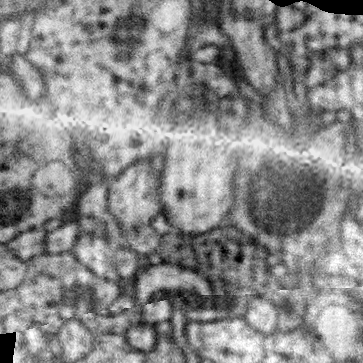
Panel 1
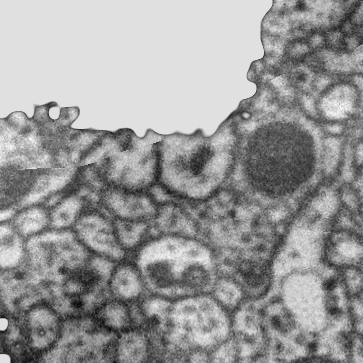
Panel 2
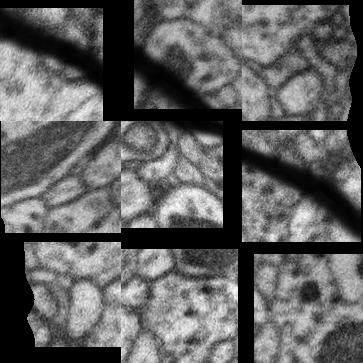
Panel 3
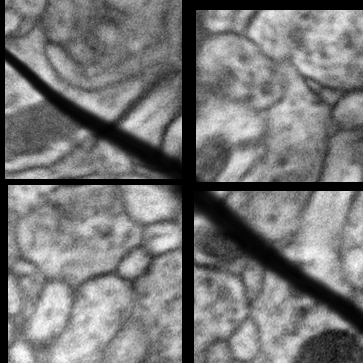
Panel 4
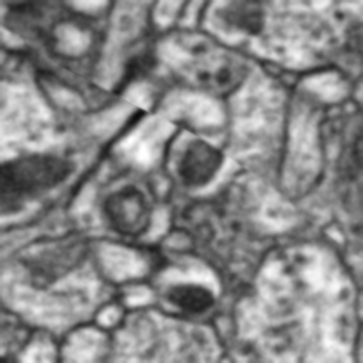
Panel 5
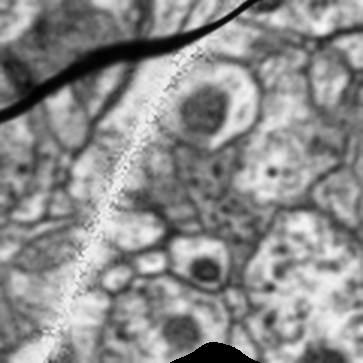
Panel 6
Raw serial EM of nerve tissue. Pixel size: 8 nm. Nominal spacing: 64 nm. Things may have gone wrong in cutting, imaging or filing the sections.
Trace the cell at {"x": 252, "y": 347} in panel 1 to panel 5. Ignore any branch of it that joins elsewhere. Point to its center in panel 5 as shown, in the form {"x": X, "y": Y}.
{"x": 162, "y": 358}

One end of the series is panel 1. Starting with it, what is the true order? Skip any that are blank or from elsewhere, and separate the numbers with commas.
1, 2, 3, 4, 5, 6

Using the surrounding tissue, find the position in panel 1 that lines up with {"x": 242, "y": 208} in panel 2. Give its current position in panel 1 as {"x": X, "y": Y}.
{"x": 245, "y": 242}

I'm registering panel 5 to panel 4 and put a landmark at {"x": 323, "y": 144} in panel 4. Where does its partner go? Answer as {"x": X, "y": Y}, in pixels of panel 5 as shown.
{"x": 282, "y": 130}

